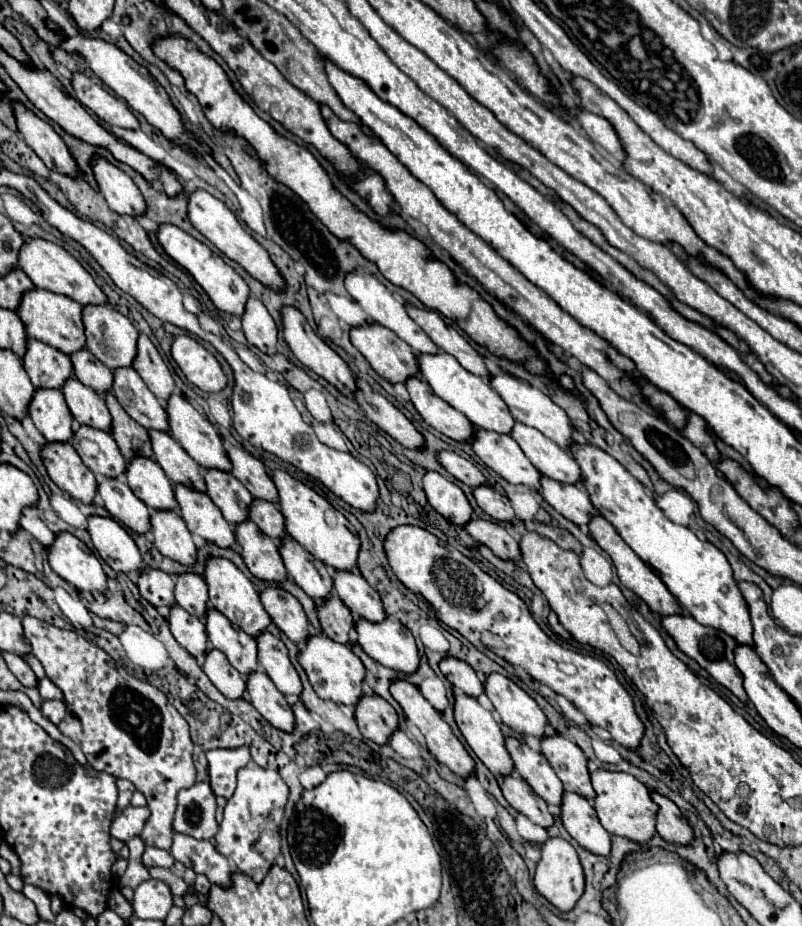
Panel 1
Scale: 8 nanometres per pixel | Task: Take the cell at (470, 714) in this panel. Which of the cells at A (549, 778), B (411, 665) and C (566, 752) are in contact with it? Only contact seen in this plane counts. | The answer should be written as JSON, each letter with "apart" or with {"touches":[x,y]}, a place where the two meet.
{"A":{"touches":[509,754]},"B":"apart","C":"apart"}

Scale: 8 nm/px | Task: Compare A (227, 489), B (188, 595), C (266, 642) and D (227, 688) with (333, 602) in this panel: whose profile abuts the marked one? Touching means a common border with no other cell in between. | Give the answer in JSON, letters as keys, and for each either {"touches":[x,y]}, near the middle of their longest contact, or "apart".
{"A":"apart","B":"apart","C":"apart","D":"apart"}

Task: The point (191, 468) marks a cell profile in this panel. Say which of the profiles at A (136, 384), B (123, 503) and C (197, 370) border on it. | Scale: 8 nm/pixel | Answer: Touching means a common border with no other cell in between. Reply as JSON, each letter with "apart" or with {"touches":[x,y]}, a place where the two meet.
{"A":{"touches":[159,429]},"B":"apart","C":"apart"}

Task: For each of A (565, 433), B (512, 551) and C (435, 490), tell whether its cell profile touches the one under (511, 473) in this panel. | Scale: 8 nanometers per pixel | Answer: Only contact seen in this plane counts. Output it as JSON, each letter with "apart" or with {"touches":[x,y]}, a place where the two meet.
{"A":"apart","B":"apart","C":"apart"}

